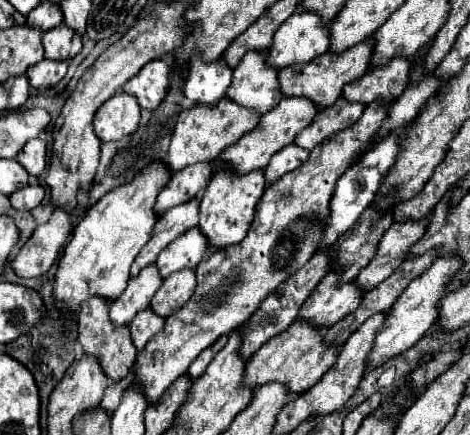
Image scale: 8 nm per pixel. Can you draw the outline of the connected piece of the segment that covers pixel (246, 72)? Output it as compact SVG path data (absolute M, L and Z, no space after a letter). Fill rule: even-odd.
M247 51L247 55L233 69L231 87L225 97L245 109L255 111L257 115L265 115L283 99L277 69L265 65L263 51Z

